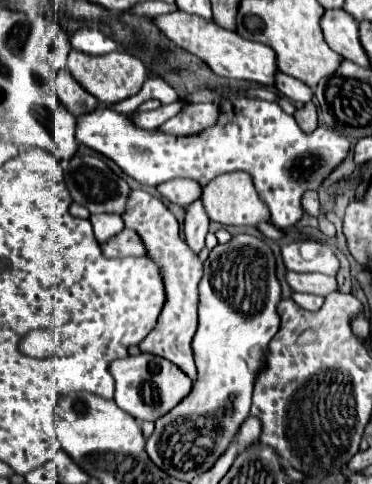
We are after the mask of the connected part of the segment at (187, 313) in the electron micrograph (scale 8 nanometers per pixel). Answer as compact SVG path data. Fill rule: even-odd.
M145 190L131 192L127 212L123 214L123 222L125 222L125 228L131 228L141 236L149 258L159 262L163 270L165 290L167 290L167 302L157 320L157 326L139 344L139 350L149 352L159 358L169 358L169 362L179 366L189 378L195 380L197 370L195 370L193 352L191 352L191 338L197 330L197 302L199 302L197 286L203 276L203 264L199 262L197 254L181 238L179 222L175 220L175 216L167 210L167 206L159 198L147 194Z

